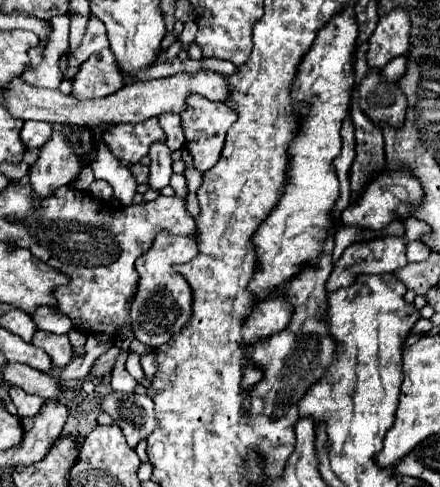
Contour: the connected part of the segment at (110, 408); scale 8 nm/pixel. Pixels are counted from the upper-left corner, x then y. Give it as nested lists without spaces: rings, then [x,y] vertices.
[[[112,391],[104,397],[102,411],[106,411],[124,431],[124,437],[130,447],[136,447],[138,441],[144,437],[142,425],[156,425],[154,401],[146,395]]]

